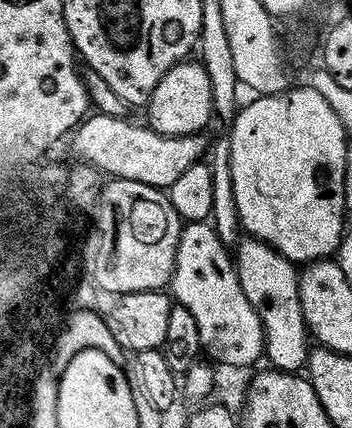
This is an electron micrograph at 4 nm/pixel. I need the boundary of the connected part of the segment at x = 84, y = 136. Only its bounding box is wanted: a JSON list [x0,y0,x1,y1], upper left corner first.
[73,115,209,190]

